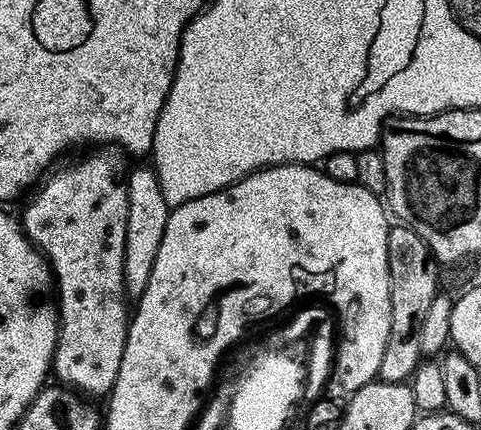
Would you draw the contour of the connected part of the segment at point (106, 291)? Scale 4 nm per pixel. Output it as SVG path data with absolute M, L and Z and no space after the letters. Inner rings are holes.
M100 145L89 151L92 151L89 155L65 167L57 166L39 184L40 192L25 209L24 219L22 215L22 226L28 238L43 251L48 266L52 268L54 287L58 292L60 336L52 358L55 378L85 396L104 397L116 383L130 322L130 303L124 290L128 180L124 167L126 155L119 146Z

